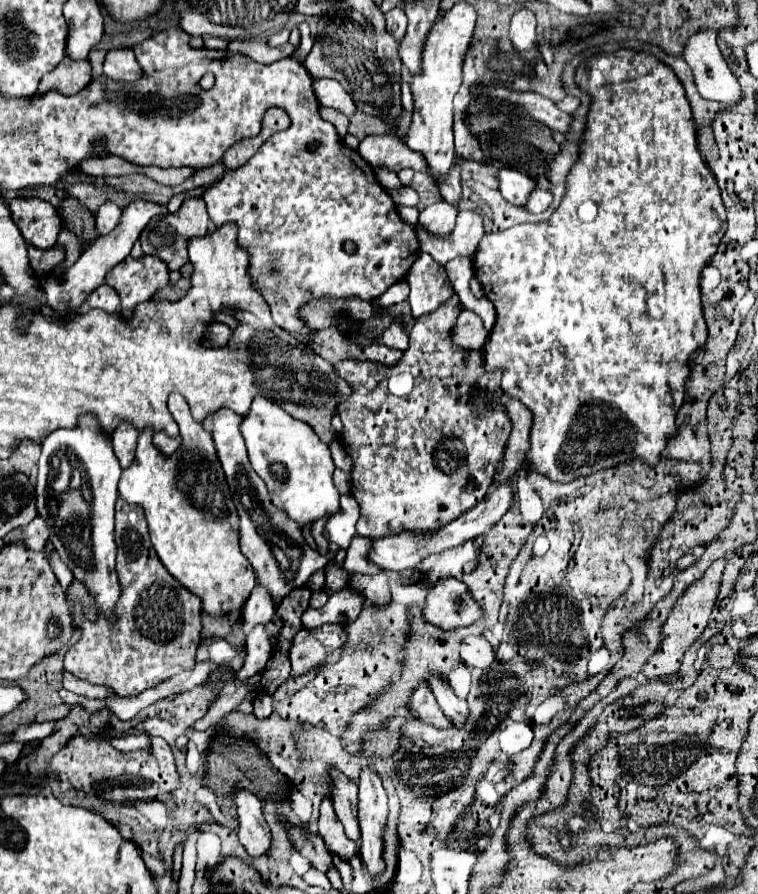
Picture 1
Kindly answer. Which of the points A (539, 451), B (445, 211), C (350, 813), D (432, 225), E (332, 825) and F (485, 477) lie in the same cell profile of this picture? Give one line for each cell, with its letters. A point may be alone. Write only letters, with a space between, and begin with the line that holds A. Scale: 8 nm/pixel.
A
B D
C
E
F

